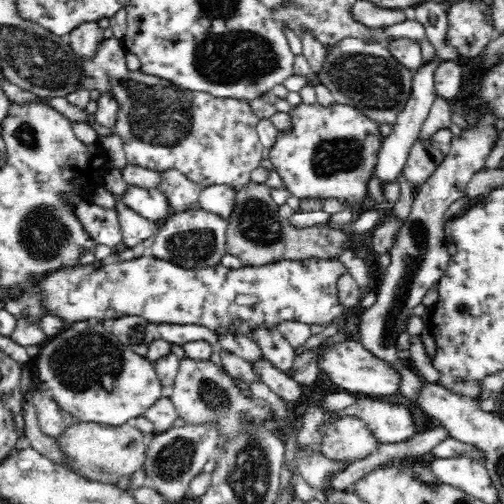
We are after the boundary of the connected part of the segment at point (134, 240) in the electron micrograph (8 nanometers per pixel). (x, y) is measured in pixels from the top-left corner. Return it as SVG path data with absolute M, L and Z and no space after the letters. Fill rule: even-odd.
M118 204L116 210L119 216L120 232L122 233L122 248L134 248L152 236L153 222L131 212L130 209L126 208L126 205Z

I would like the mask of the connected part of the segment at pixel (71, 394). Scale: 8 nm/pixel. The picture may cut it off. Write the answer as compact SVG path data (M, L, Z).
M101 322L91 323L82 332L67 326L62 333L42 343L35 361L35 376L41 380L42 388L52 390L58 406L82 422L110 426L133 422L164 393L153 362L121 345Z

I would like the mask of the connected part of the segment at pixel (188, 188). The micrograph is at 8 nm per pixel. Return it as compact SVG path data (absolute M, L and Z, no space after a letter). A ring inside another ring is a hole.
M175 168L156 171L158 173L159 186L157 190L166 196L167 204L177 212L190 210L203 190L197 182L191 181Z

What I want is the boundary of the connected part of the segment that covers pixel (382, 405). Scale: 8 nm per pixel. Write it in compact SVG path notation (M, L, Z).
M364 397L344 410L347 414L364 418L380 443L395 443L416 435L416 424L408 405L393 404L382 397Z

